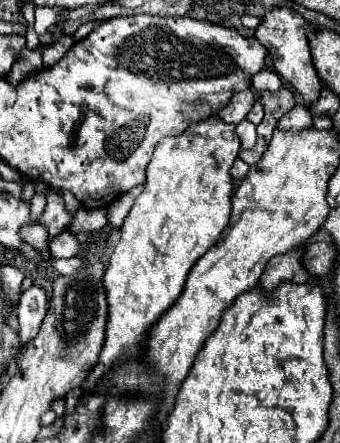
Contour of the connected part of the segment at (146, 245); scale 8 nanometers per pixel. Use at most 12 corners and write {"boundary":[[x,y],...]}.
{"boundary":[[240,139],[158,143],[120,227],[94,391],[228,225]]}

